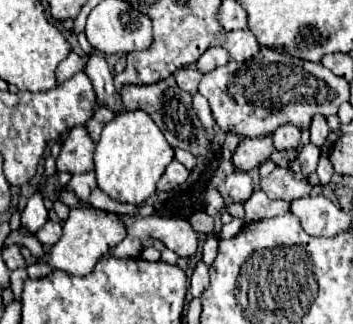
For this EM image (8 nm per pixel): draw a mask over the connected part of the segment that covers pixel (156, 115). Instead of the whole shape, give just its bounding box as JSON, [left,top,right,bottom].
[120,76,210,156]

